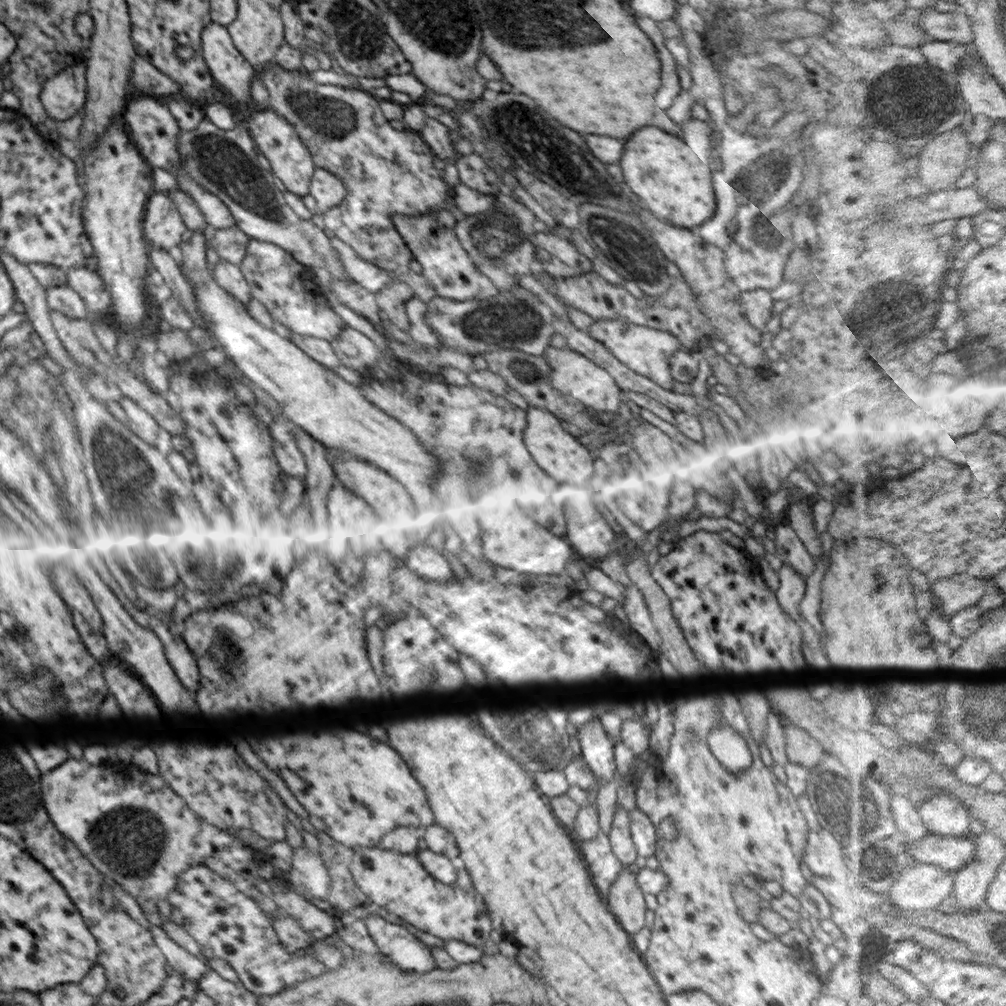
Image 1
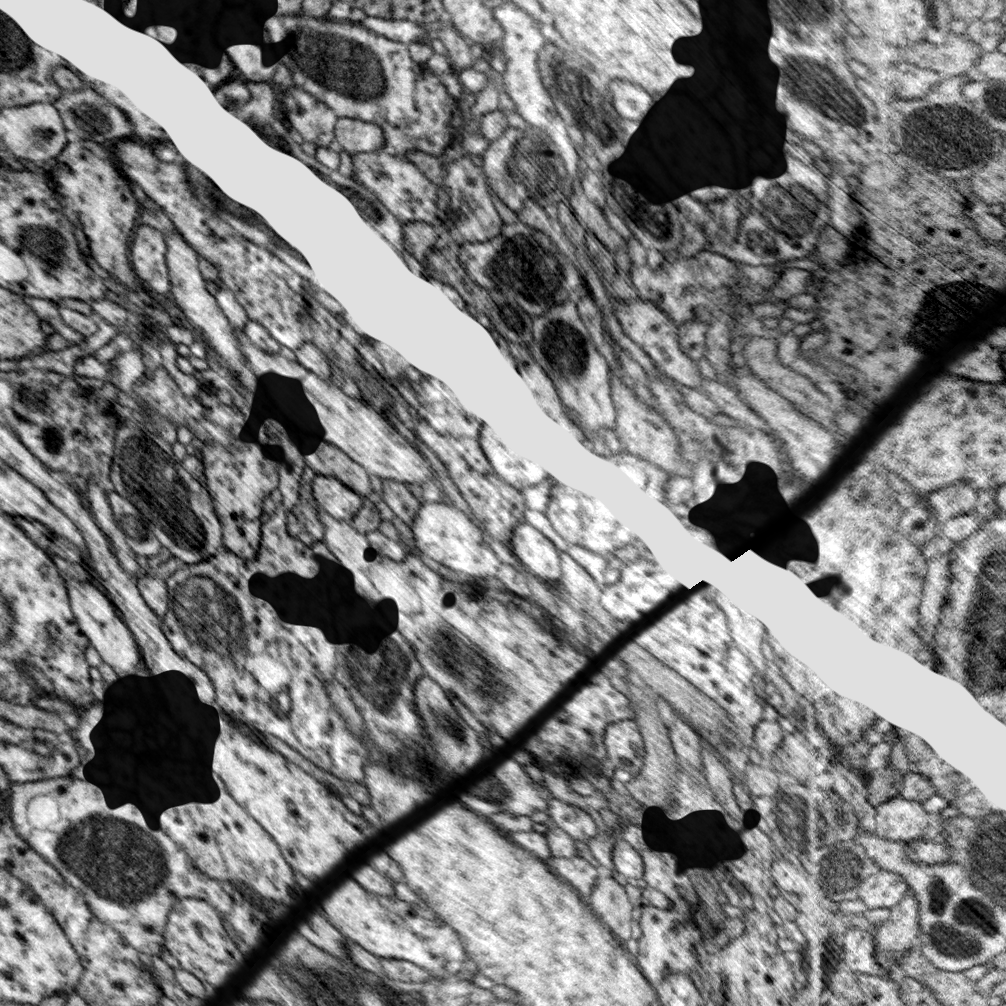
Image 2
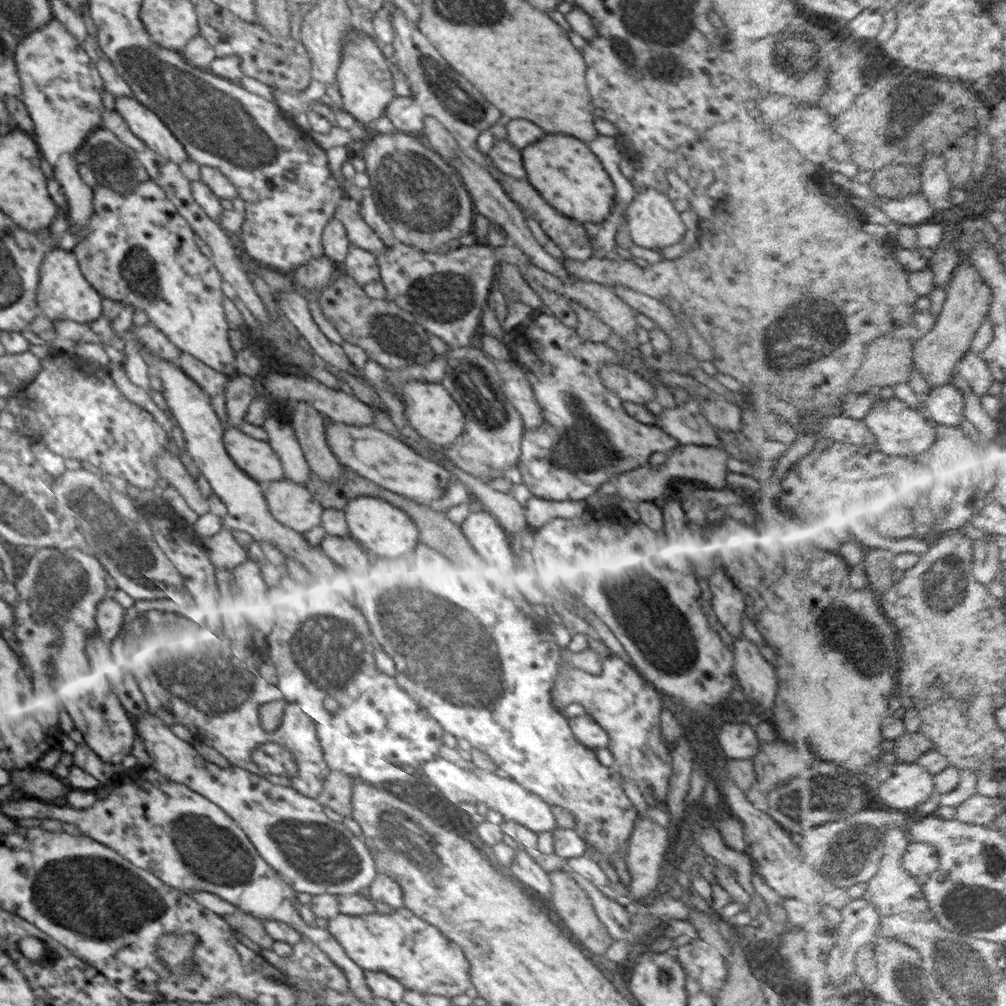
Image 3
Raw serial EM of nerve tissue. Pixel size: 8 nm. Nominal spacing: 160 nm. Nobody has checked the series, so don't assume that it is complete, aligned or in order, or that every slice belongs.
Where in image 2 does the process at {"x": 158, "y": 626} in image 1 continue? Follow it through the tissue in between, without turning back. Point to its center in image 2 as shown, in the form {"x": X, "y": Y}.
{"x": 154, "y": 590}

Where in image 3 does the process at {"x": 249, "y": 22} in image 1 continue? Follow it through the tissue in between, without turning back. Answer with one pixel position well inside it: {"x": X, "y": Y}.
{"x": 170, "y": 17}

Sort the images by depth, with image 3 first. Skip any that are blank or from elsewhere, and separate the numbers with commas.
3, 2, 1

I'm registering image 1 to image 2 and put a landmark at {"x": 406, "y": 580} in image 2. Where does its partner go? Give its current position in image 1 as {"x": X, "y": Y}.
{"x": 461, "y": 590}

